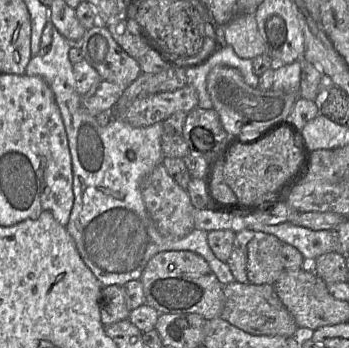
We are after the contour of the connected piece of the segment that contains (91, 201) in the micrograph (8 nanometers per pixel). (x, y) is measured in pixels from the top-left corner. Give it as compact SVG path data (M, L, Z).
M55 28L48 52L42 56L32 56L25 69L25 75L41 77L47 82L54 94L63 119L71 154L74 193L74 203L66 229L73 238L86 266L103 287L122 286L128 281L139 280L147 263L157 253L163 251L192 251L207 261L211 270L223 285L236 281L227 263L220 261L209 247L207 242L208 231L194 229L180 239L170 239L159 233L147 212L141 191L143 182L152 170L158 164L163 164L162 161L165 157L161 149L161 137L164 133L163 121L147 127L134 127L113 118L106 126L98 124L96 117L83 107L81 103L82 95L76 91L73 64L69 60L69 50L76 44L77 42L67 40Z

